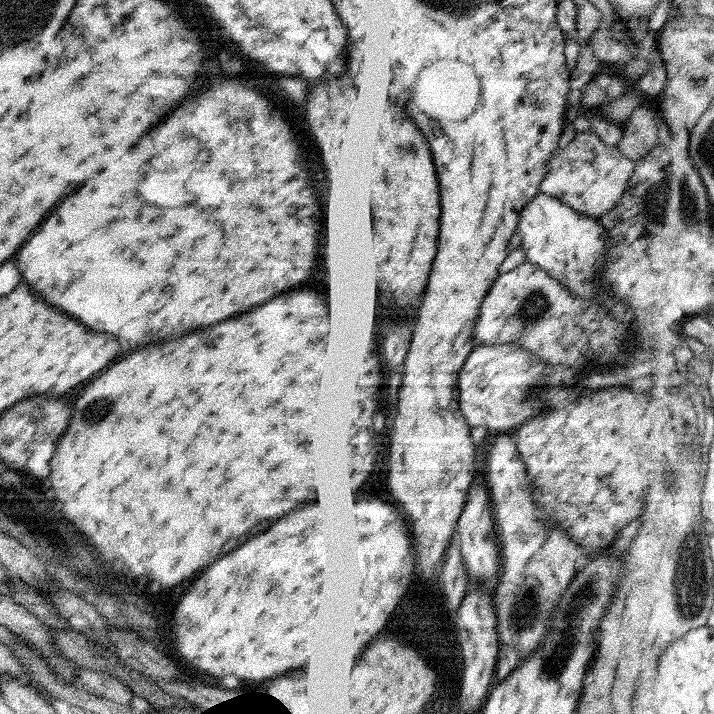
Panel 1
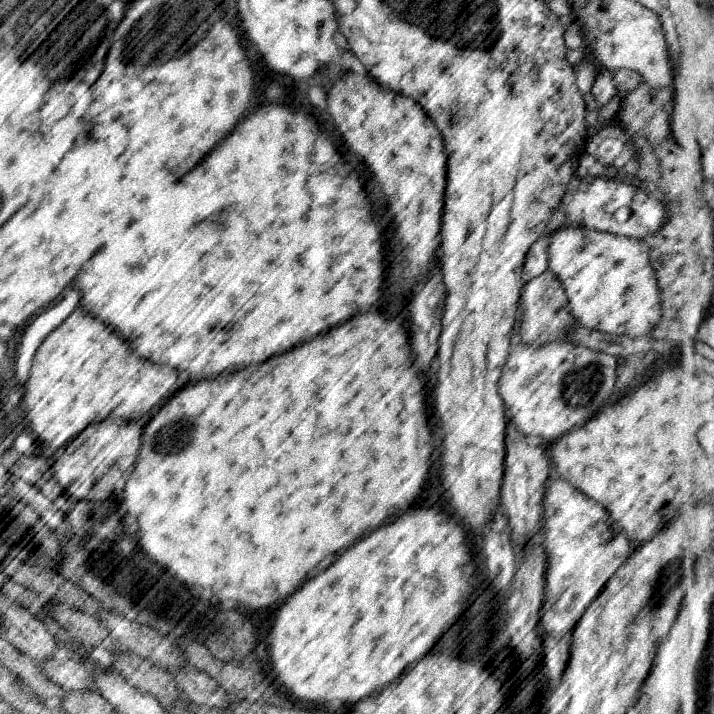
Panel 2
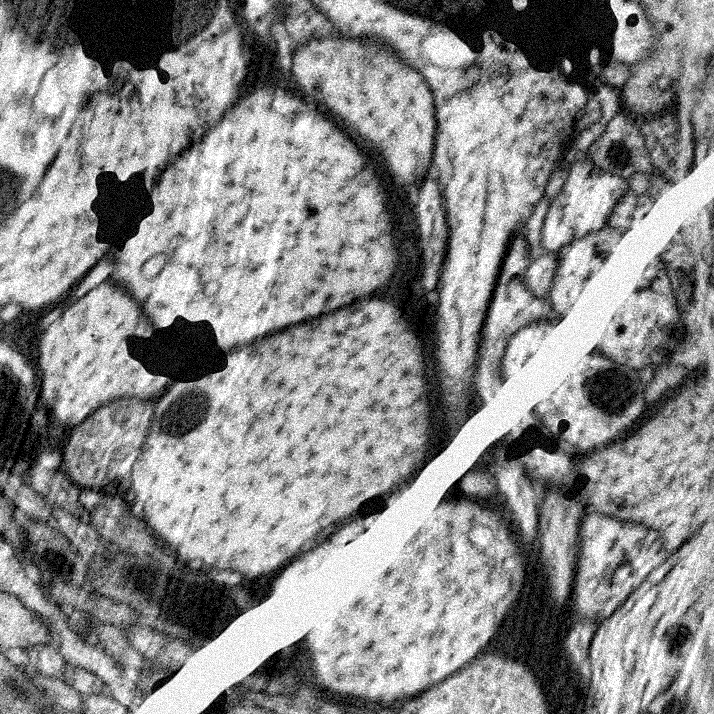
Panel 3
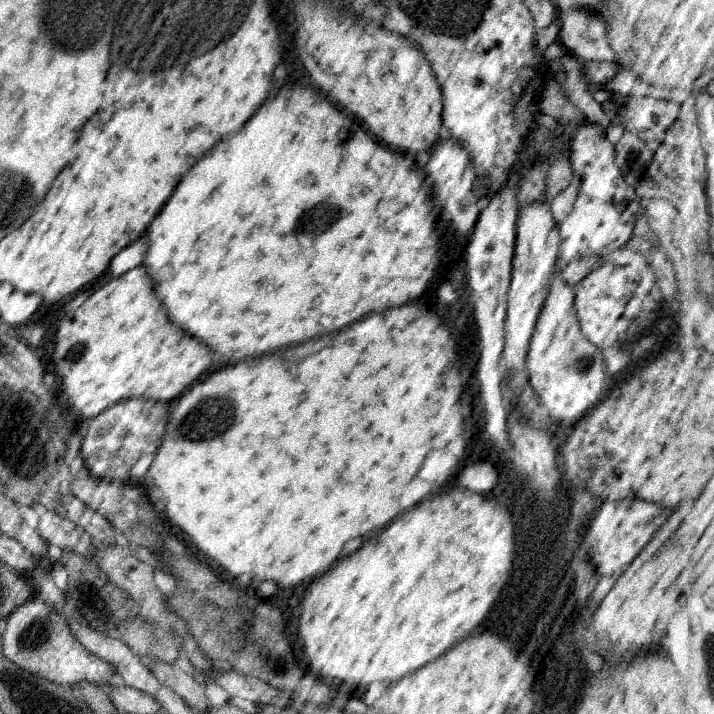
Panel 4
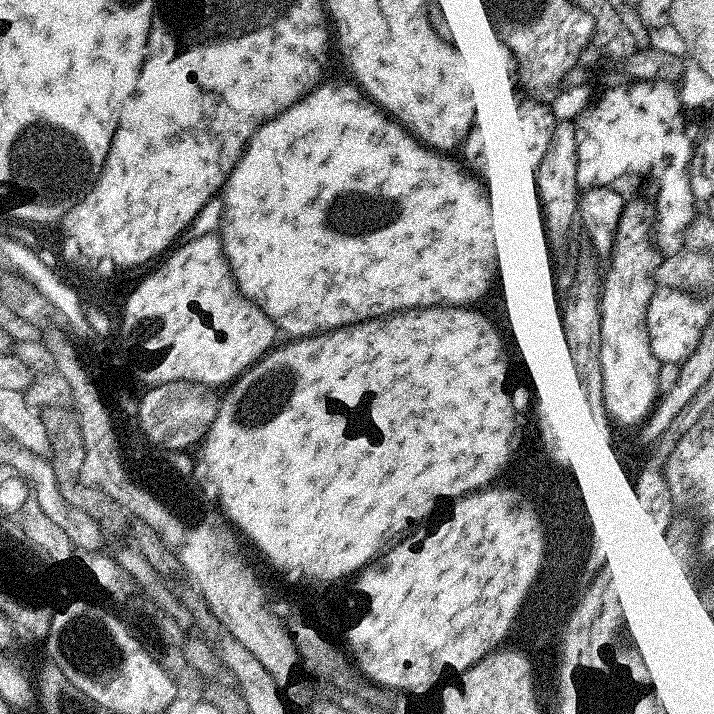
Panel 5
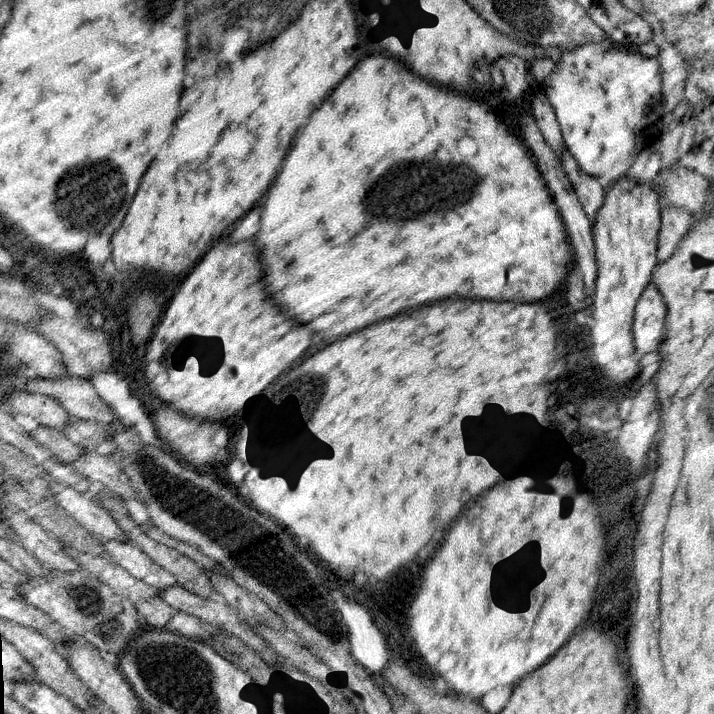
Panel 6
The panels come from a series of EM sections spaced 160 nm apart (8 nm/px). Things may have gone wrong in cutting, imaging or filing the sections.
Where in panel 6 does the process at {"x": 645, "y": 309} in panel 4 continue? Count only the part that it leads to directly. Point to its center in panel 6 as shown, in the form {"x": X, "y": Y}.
{"x": 647, "y": 322}

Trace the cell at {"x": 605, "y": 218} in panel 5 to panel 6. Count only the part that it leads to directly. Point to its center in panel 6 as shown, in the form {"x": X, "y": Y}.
{"x": 589, "y": 193}

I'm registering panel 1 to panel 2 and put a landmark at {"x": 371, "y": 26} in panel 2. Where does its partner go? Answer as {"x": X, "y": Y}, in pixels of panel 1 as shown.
{"x": 344, "y": 0}

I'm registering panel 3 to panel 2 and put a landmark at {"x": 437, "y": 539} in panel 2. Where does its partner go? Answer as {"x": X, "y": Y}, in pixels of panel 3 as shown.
{"x": 455, "y": 541}

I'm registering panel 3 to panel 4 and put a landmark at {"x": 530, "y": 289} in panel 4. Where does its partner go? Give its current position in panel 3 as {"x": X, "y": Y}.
{"x": 515, "y": 284}

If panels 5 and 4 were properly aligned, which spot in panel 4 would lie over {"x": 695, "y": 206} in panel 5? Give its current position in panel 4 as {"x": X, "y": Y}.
{"x": 628, "y": 201}

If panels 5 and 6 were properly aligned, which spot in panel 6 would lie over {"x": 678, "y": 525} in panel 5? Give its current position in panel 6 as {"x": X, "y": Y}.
{"x": 680, "y": 498}

